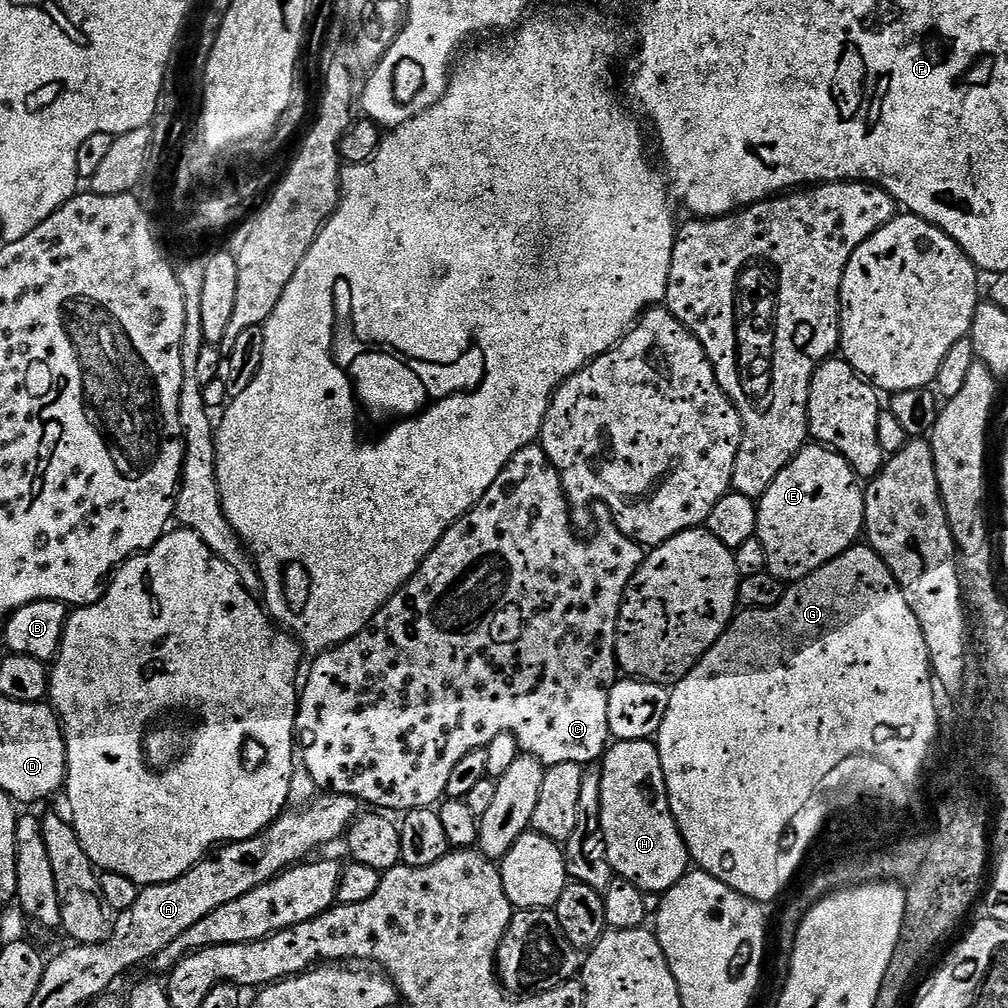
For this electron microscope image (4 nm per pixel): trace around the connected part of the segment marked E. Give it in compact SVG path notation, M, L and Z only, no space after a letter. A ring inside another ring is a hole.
M812 442L801 448L800 453L782 470L782 474L770 482L770 490L760 497L756 513L758 522L755 536L760 539L762 546L766 546L767 572L779 580L795 582L826 566L826 562L838 558L861 539L864 532L862 480L848 465L846 458L819 442Z

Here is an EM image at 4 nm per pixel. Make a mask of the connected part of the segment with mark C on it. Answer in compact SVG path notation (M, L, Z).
M533 446L518 450L518 454L514 454L514 458L510 458L510 462L504 467L502 474L498 474L498 478L494 478L494 486L490 486L490 490L486 490L486 494L477 502L475 508L471 508L454 526L450 526L450 530L446 530L446 534L438 542L438 546L434 546L432 553L421 562L420 569L404 583L403 588L399 588L382 605L376 617L368 624L368 627L360 631L354 638L342 642L336 648L328 649L327 652L321 652L315 657L316 661L313 662L312 669L308 672L308 681L305 684L303 681L302 691L298 696L296 734L298 737L299 755L300 752L304 755L301 756L302 762L310 770L310 776L314 778L317 789L321 793L334 796L352 796L365 805L372 804L368 806L371 806L373 809L387 810L389 813L397 812L397 814L403 814L415 808L430 808L439 805L445 799L448 790L448 779L454 770L454 766L458 766L461 758L466 758L466 754L470 754L479 748L487 748L490 742L494 742L494 738L498 738L498 734L506 734L507 732L512 732L516 735L516 740L520 743L520 751L523 755L533 756L533 758L545 766L561 764L562 762L574 762L581 766L592 766L603 757L610 744L606 710L610 707L610 690L616 685L618 679L616 623L620 617L620 607L624 601L624 591L628 588L629 582L634 578L634 574L639 570L641 564L643 564L646 552L635 540L631 540L626 534L622 534L622 530L618 530L616 521L612 519L612 511L605 504L601 503L595 505L596 537L589 544L583 544L572 533L572 520L568 517L568 508L570 509L570 501L565 493L564 483L560 481L560 475L558 475L556 468L550 462L550 458L544 453L544 449L539 446Z

